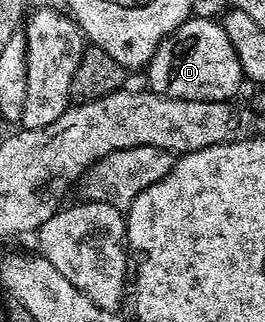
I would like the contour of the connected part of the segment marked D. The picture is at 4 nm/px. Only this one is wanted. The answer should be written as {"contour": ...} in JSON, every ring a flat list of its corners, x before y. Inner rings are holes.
{"contour":[[189,17,175,33,167,35,160,42,154,57,148,62,146,74,148,74,147,86,152,92,182,101,226,103,235,100,235,95,240,91,240,83,245,82,244,70,238,61,238,53,234,53,234,45,230,45,230,37,226,37,223,22,195,17]]}

